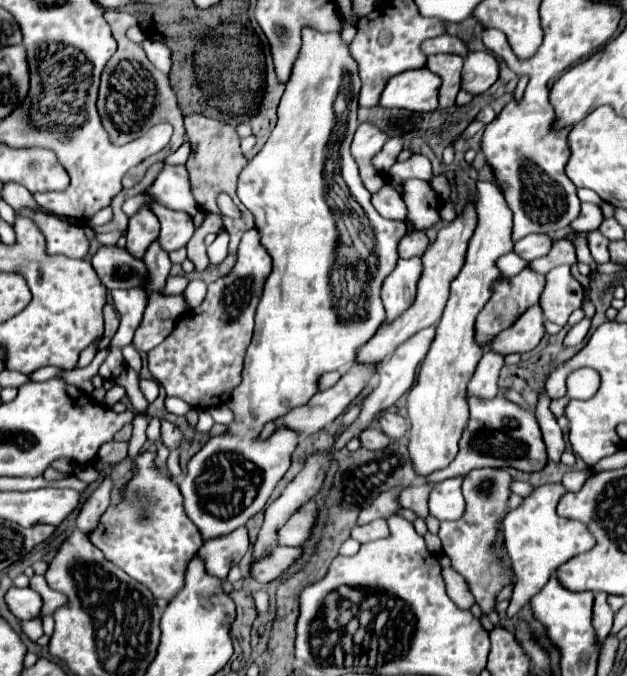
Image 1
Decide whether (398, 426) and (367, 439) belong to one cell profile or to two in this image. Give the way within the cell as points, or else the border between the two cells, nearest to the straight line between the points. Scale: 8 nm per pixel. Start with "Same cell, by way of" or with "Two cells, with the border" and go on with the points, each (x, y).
Two cells, with the border (376, 424), (389, 437), (389, 440), (391, 441)

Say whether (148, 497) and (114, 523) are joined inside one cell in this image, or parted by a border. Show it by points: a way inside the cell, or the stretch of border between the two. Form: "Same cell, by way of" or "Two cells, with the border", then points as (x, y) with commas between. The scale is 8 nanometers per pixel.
Same cell, by way of (131, 514)

